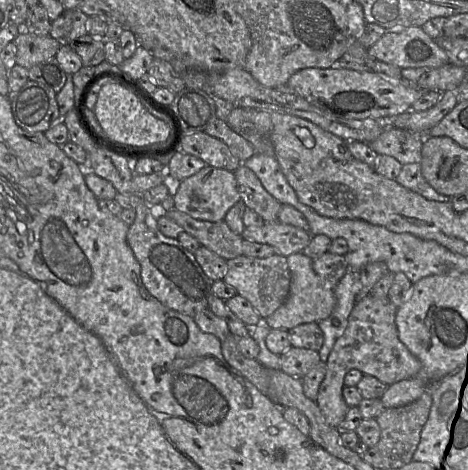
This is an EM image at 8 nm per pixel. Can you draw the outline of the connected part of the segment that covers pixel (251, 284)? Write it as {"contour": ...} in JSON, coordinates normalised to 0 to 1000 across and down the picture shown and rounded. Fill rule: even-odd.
{"contour":[[[583,540],[564,549],[513,543],[483,557],[474,594],[498,611],[506,626],[528,636],[560,677],[577,672],[611,638],[620,613],[620,577],[611,547]]]}

